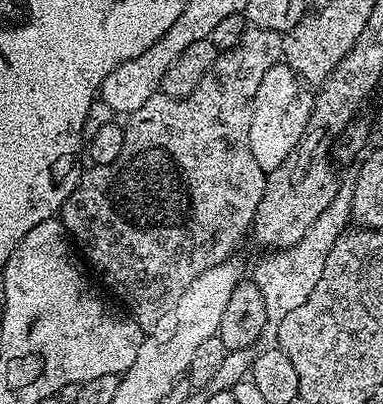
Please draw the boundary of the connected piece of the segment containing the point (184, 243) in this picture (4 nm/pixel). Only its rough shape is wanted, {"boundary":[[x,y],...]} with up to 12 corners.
{"boundary":[[247,26],[188,97],[148,97],[60,218],[143,329],[254,226]]}

